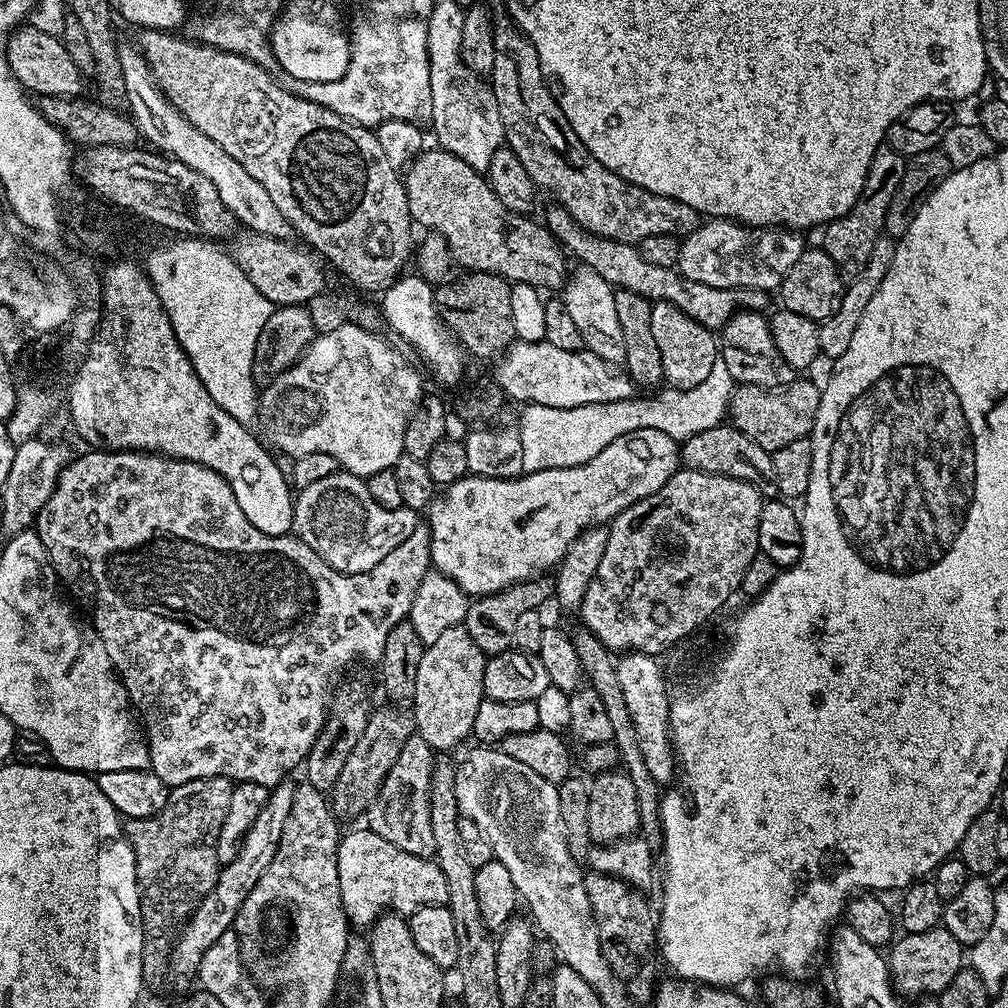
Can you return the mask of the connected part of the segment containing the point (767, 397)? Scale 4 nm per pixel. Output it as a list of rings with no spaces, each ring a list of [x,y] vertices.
[[[798,378],[785,388],[763,388],[749,384],[736,384],[728,403],[727,419],[746,438],[758,442],[770,454],[795,440],[803,440],[814,426],[818,414],[822,388],[812,380]]]

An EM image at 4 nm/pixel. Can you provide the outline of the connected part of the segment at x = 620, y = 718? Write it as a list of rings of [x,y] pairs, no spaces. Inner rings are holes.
[[[585,631],[582,635],[573,637],[572,645],[578,656],[583,675],[587,683],[598,690],[598,698],[606,705],[606,714],[610,718],[610,726],[614,729],[612,743],[616,745],[620,755],[622,770],[634,782],[634,794],[638,794],[638,814],[640,815],[640,832],[649,844],[656,846],[661,843],[660,802],[662,799],[661,785],[646,770],[646,762],[642,762],[642,750],[638,750],[638,734],[634,734],[634,722],[630,722],[630,710],[626,710],[626,702],[622,695],[622,686],[618,686],[616,663],[613,653],[593,632]]]

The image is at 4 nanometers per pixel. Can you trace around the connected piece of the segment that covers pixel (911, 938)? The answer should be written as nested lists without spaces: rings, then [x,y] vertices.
[[[943,926],[901,935],[891,945],[890,951],[887,953],[886,959],[892,986],[904,998],[939,994],[946,986],[950,986],[954,974],[960,972],[966,960],[965,949],[958,942],[958,938],[954,938],[954,934],[947,932]]]

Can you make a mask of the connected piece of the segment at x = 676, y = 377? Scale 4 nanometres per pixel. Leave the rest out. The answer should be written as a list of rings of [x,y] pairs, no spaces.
[[[657,300],[652,305],[650,330],[654,333],[654,343],[658,345],[658,354],[662,358],[664,380],[672,383],[669,385],[673,389],[687,390],[710,378],[710,370],[718,358],[718,340],[713,329],[694,322],[694,318],[678,310],[678,306]]]

